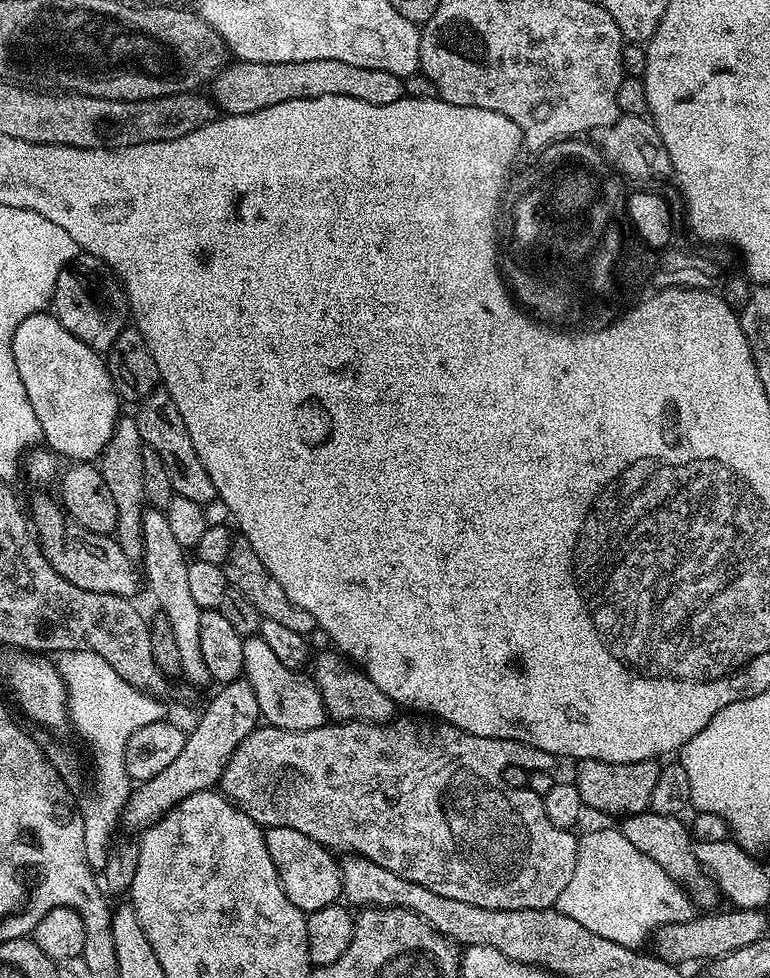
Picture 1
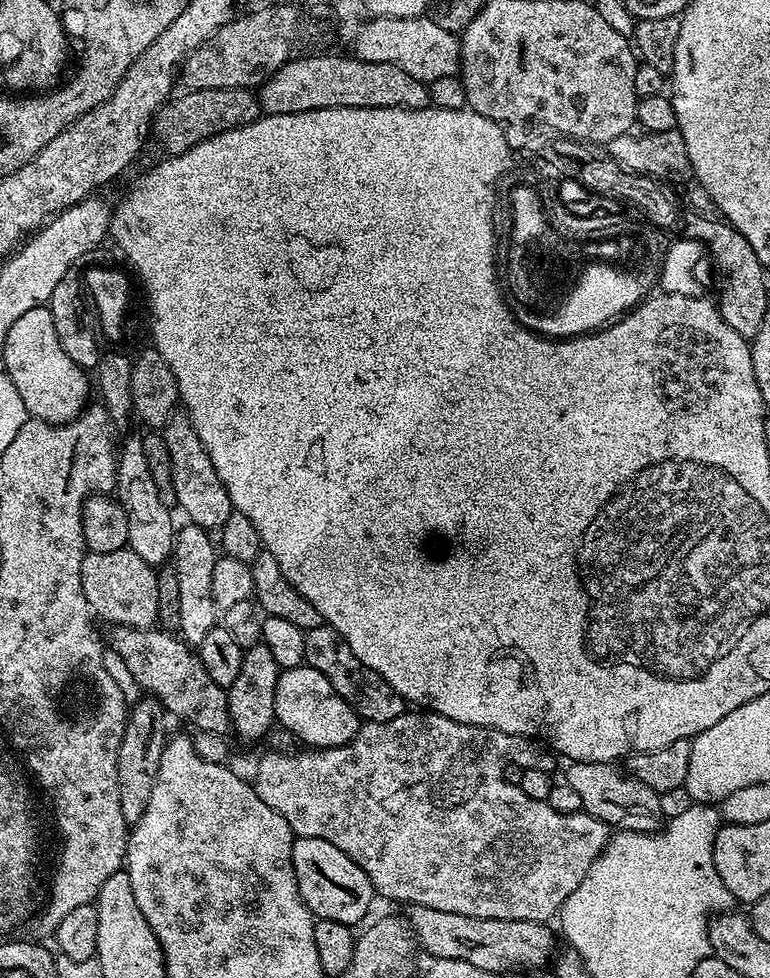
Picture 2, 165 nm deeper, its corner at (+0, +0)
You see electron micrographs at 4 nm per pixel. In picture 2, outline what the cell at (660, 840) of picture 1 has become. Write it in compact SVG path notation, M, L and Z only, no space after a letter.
M572 762L567 765L566 782L578 794L580 807L589 816L598 818L609 829L621 832L659 832L662 827L660 812L661 793L650 790L641 780L629 776L627 771L620 772L615 763L591 764L590 762Z

